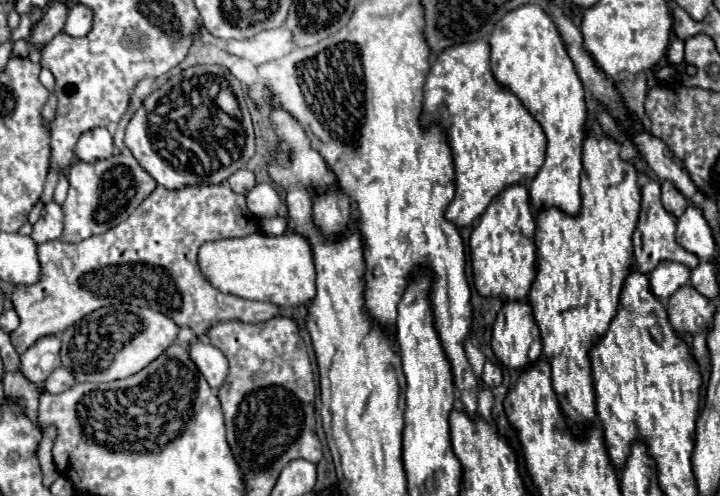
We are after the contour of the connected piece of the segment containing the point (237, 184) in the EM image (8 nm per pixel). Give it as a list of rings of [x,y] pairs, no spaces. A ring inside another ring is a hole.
[[[239,170],[227,180],[227,184],[231,186],[233,192],[245,194],[245,192],[249,192],[255,186],[255,174],[249,172],[249,170]]]

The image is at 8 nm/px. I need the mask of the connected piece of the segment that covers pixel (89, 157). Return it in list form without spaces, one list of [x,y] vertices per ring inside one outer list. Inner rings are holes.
[[[93,128],[81,134],[77,146],[75,146],[75,156],[83,162],[95,162],[103,160],[113,154],[113,136],[109,134],[107,128]]]

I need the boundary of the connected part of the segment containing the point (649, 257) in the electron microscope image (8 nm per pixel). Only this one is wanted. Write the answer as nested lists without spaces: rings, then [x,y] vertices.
[[[651,180],[641,188],[641,194],[643,194],[643,202],[641,202],[641,214],[639,214],[639,230],[641,230],[641,236],[645,234],[645,240],[643,240],[641,252],[637,254],[637,270],[643,272],[643,274],[649,274],[659,264],[659,260],[681,262],[687,268],[695,268],[699,264],[699,258],[695,254],[687,252],[675,240],[675,222],[677,222],[677,218],[671,212],[667,212],[661,204],[661,184],[657,180]]]

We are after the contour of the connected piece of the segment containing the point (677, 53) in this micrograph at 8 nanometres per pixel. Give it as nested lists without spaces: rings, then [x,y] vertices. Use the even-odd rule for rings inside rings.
[[[677,38],[671,40],[671,44],[667,48],[667,60],[673,66],[677,66],[677,64],[683,62],[683,42],[681,40],[677,40]]]

